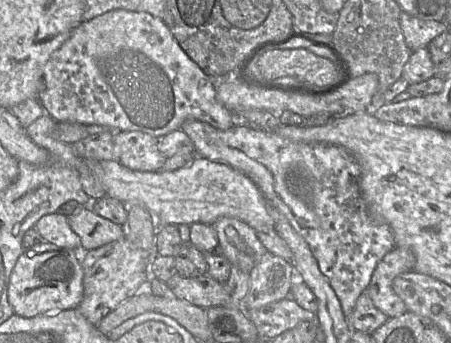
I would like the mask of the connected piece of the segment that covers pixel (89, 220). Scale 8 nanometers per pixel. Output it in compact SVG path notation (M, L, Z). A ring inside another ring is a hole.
M83 209L68 218L72 231L80 238L81 250L95 250L125 237L123 227Z

